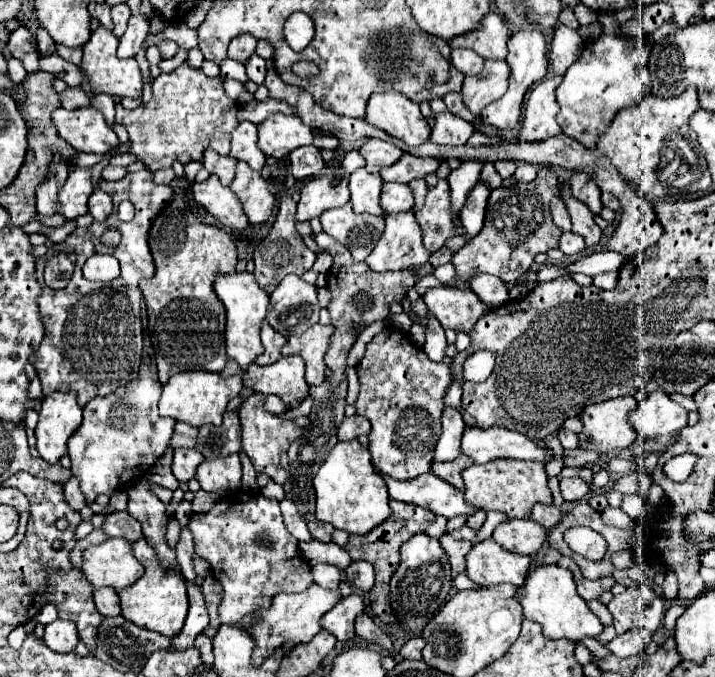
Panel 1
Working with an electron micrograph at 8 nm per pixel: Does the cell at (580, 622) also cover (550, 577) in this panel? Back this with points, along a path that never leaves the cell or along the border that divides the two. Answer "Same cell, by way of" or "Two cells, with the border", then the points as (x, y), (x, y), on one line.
Same cell, by way of (554, 603)

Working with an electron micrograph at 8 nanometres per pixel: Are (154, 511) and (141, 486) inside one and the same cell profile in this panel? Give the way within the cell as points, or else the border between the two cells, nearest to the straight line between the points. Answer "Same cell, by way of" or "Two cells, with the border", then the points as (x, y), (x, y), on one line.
Same cell, by way of (151, 506)

